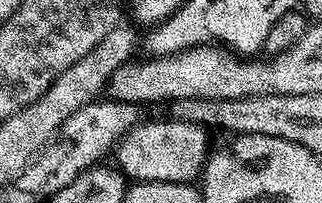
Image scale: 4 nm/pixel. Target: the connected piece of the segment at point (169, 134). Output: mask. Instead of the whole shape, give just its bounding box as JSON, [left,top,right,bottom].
[116,122,211,183]

